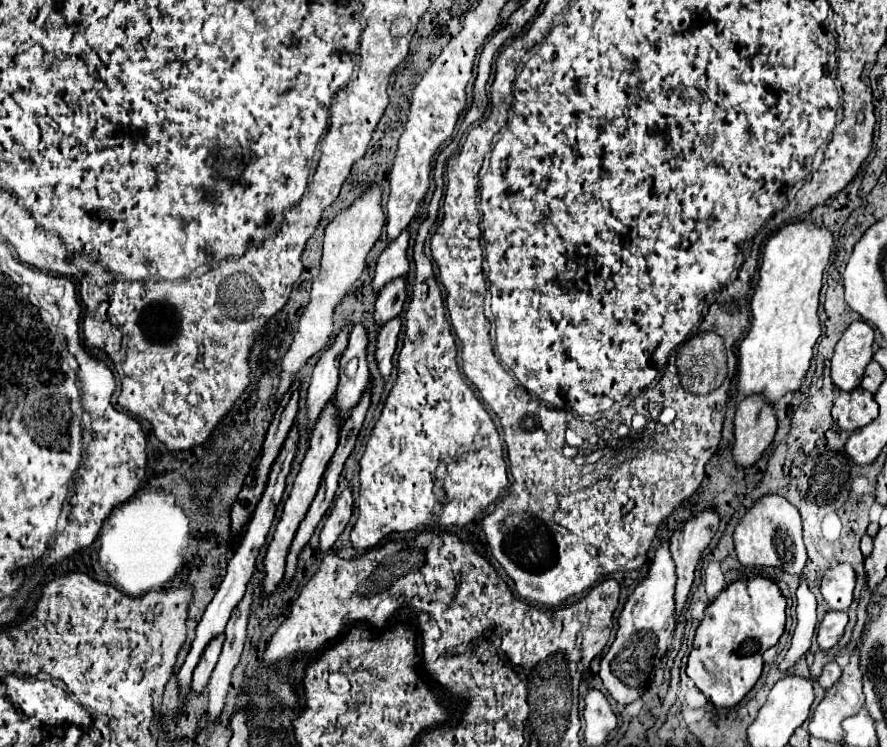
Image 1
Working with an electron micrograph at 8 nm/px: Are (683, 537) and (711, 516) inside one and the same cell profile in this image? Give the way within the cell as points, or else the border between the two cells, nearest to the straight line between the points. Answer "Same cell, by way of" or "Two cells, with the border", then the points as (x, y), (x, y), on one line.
Same cell, by way of (695, 531)

